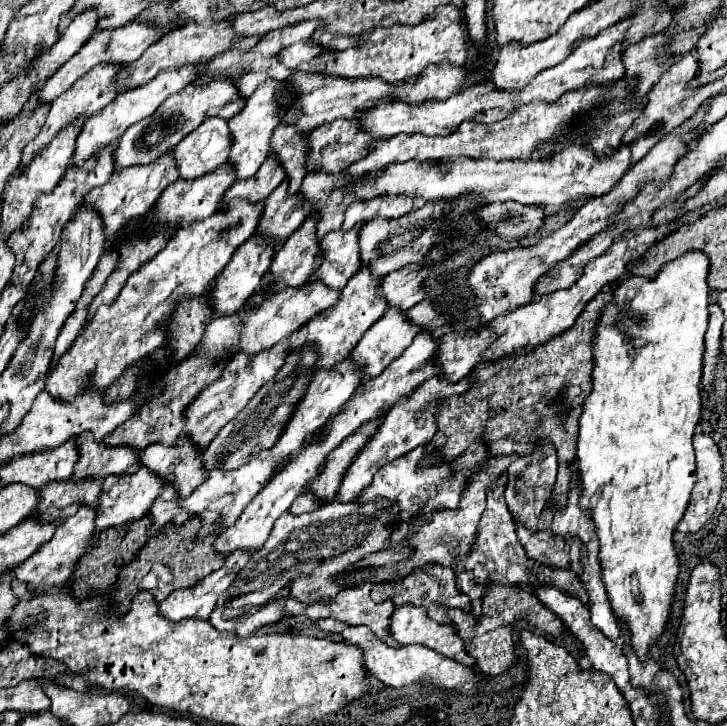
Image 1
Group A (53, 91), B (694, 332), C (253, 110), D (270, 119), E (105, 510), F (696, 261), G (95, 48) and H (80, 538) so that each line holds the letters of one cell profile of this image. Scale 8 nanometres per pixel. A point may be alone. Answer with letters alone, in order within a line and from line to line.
A G
B F
C D
E
H

